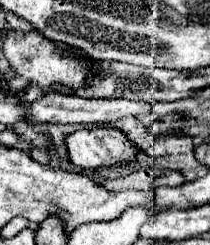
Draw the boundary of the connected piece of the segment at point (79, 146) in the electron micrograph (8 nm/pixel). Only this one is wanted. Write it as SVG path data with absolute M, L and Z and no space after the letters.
M84 129L66 137L70 161L84 169L126 167L136 161L136 145L116 129Z

